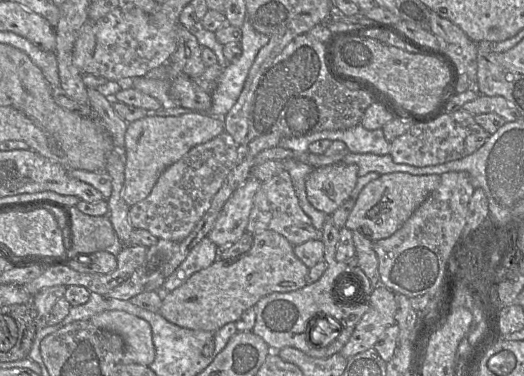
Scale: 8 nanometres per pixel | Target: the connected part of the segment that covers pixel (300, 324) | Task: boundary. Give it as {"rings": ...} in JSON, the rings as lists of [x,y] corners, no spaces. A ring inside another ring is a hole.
{"rings":[[[327,216],[321,233],[321,241],[324,245],[324,261],[327,263],[327,269],[321,278],[296,291],[269,294],[261,298],[253,307],[256,312],[256,320],[252,332],[261,337],[272,351],[279,351],[284,347],[293,347],[314,358],[328,358],[340,353],[362,316],[369,310],[369,302],[365,302],[365,300],[347,304],[339,302],[339,299],[345,298],[344,294],[340,295],[339,298],[334,296],[334,285],[337,285],[340,275],[344,272],[352,273],[353,268],[349,268],[345,262],[339,262],[335,258],[340,229],[334,224],[331,216]],[[318,313],[330,315],[338,320],[341,325],[341,333],[328,348],[317,350],[315,349],[316,342],[311,342],[309,337],[313,339],[319,337],[319,333],[313,331],[313,327],[317,326],[314,317]]]}

